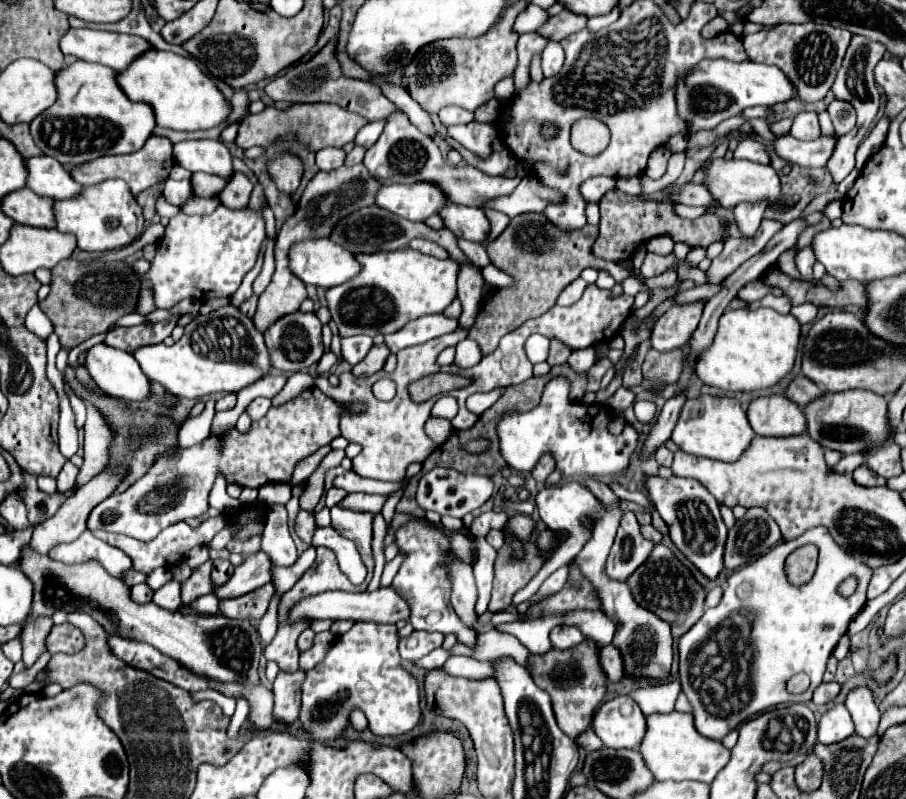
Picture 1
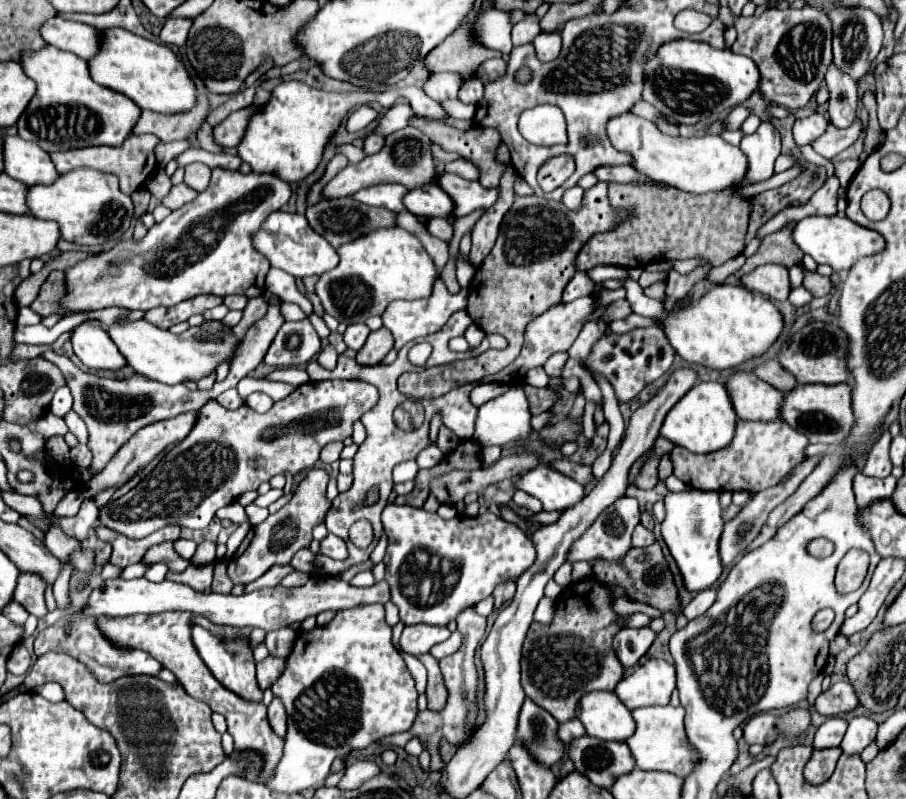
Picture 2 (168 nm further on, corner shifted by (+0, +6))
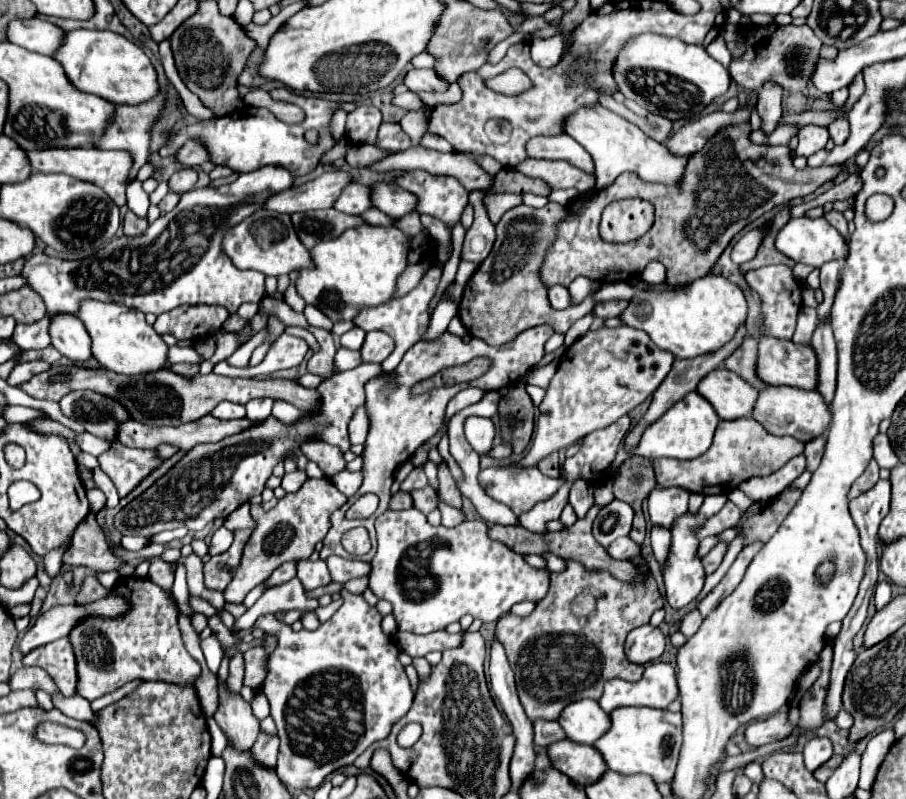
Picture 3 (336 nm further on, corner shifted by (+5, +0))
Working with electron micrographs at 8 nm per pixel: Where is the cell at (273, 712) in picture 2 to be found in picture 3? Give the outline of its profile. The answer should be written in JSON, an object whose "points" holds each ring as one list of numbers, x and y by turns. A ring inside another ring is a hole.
{"points":[[262,731,252,747,252,755,258,763,262,763,266,767,274,767,276,755,278,755,278,745,280,745,280,739,276,735,268,735]]}

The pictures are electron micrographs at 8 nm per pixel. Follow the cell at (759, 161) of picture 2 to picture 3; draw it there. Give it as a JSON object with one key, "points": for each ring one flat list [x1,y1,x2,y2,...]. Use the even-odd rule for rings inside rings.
{"points":[[766,83,762,87,760,99,758,99,758,115,762,119,762,133,770,135,778,127,778,119,782,117,782,89,776,83]]}

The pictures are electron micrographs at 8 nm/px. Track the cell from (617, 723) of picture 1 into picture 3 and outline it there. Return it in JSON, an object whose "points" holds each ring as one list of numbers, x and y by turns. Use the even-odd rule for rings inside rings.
{"points":[[582,699,570,703,562,711,558,723,564,727,570,741,592,745,610,729,610,715,598,707,598,701]]}

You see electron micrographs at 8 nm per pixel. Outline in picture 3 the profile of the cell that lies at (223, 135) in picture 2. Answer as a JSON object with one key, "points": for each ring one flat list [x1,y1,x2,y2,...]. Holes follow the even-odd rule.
{"points":[[190,139,186,141,186,145,178,151,178,161,188,165,188,167,194,167,194,165,202,165,204,161,208,161,208,151,206,147,202,147,200,139]]}

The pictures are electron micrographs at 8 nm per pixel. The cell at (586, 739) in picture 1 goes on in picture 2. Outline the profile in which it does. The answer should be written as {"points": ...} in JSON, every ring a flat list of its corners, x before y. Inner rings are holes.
{"points":[[569,719,569,721,559,725,559,739,565,745,571,743,575,737,581,737,581,735,585,735,585,731,583,731,583,725,577,719]]}

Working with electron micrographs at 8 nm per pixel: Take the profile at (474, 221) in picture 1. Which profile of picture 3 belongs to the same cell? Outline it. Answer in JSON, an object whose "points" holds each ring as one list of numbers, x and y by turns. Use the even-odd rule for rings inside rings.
{"points":[[378,183,372,187,372,199,374,207,384,211,386,215,394,219,402,219,404,215,416,211,418,199,416,195,410,195,410,191,398,187,398,185,386,185]]}

